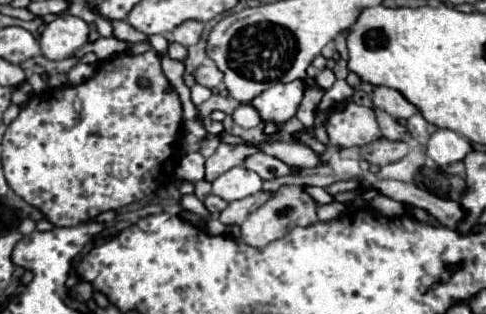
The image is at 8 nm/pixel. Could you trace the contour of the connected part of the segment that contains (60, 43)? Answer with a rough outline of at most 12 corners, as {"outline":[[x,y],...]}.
{"outline":[[59,17],[41,31],[41,55],[73,57],[87,43],[89,25]]}

